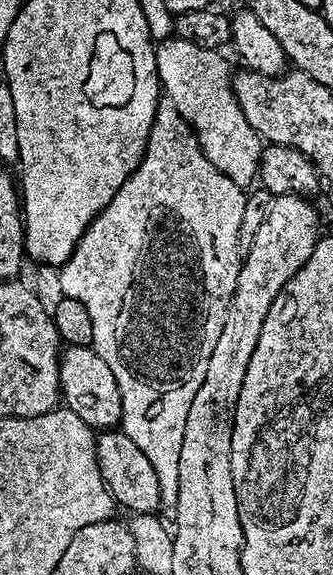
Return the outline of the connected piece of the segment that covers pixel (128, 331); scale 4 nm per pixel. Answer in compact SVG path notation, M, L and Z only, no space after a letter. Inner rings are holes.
M158 102L140 165L81 234L72 257L59 271L60 294L81 301L90 313L91 346L107 361L107 369L115 375L119 389L120 430L151 461L161 494L159 511L169 521L177 518L179 449L183 449L187 413L207 375L207 361L211 361L211 349L223 331L239 277L243 258L239 229L246 198L242 188L234 186L207 161L193 130L179 117L175 105Z

